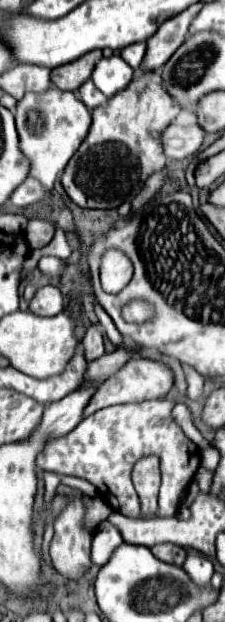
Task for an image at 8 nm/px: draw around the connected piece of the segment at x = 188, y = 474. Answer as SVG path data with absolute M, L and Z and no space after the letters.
M146 400L138 404L102 408L84 418L66 436L48 442L38 454L36 464L46 472L68 474L88 480L96 486L98 494L112 506L112 510L130 518L140 518L138 496L134 492L130 474L132 466L140 458L154 454L160 458L161 474L158 512L154 516L176 516L180 508L180 498L200 466L200 450L174 422L172 408L172 400Z

